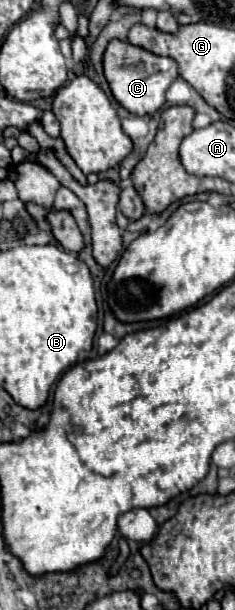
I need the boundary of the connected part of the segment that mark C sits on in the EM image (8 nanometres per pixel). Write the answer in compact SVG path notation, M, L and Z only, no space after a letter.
M111 40L103 52L103 72L113 92L113 98L131 114L147 116L155 114L165 104L165 92L169 84L179 76L179 66L173 58L155 56L127 40Z

